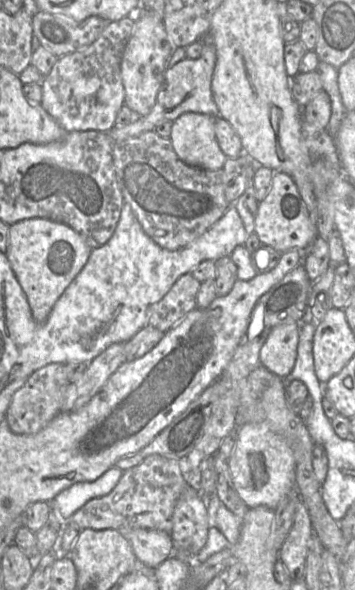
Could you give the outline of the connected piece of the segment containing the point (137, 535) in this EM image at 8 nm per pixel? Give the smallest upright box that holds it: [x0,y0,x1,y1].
[122,528,174,569]

